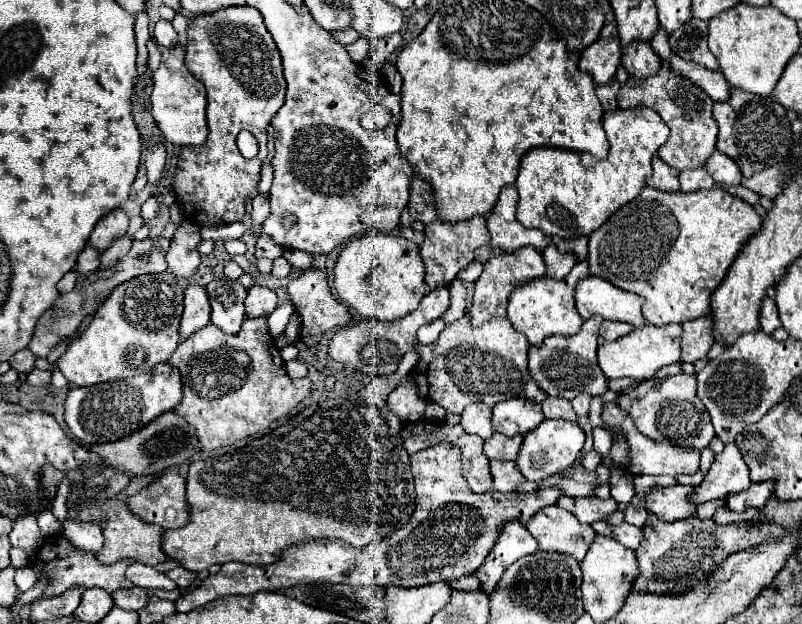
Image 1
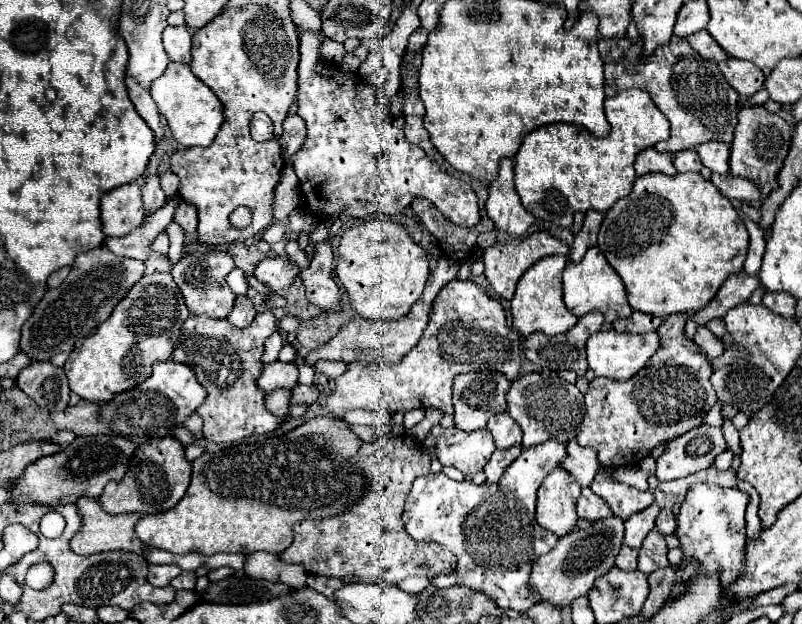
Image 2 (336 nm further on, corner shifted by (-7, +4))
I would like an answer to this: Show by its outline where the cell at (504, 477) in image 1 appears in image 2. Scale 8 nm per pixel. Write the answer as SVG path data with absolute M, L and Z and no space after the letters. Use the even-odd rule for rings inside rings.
M512 446L512 448L508 448L508 450L496 450L496 452L492 454L492 458L488 460L486 468L484 468L488 482L498 482L500 476L502 476L502 472L506 470L506 466L508 466L510 462L514 462L520 452L522 452L520 446Z

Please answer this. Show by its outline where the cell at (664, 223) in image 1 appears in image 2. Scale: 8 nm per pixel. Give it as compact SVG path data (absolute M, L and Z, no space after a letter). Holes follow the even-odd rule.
M646 174L636 178L632 192L606 212L598 234L598 248L622 278L628 304L634 310L666 318L676 312L692 314L704 308L728 276L742 272L748 252L748 230L732 202L726 200L710 180L704 180L702 174ZM656 198L660 204L652 202ZM656 222L662 222L662 240L652 236L652 226Z

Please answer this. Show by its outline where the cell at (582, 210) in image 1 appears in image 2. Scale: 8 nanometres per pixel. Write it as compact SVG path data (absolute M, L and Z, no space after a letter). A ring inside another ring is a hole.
M630 88L622 90L612 98L606 98L606 118L612 126L610 134L606 138L594 138L586 128L574 126L574 124L550 124L532 130L518 154L514 156L514 176L516 176L516 192L520 194L520 200L528 212L532 212L536 218L552 222L556 226L572 226L572 216L574 212L588 212L588 210L598 210L598 212L608 212L614 202L624 198L634 180L634 160L636 156L652 148L654 144L668 140L670 134L670 124L668 118L656 108L648 92Z

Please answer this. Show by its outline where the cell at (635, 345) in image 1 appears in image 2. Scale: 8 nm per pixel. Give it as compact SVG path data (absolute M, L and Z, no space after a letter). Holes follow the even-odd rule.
M614 330L598 332L590 336L590 340L586 342L588 366L594 370L596 376L606 376L614 380L630 380L636 372L642 370L642 366L654 356L658 348L660 348L658 332L646 332L646 334L618 334Z

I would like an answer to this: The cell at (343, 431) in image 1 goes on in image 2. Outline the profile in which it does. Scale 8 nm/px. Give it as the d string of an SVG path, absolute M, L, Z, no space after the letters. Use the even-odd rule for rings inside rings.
M316 416L302 426L264 440L242 442L214 452L204 452L194 460L192 482L184 498L168 512L142 516L136 524L136 536L146 544L172 554L200 552L212 556L218 552L270 552L280 554L292 544L292 526L302 520L340 516L352 504L358 504L366 492L366 476L358 472L352 458L358 454L362 440L350 430L350 424L330 416Z

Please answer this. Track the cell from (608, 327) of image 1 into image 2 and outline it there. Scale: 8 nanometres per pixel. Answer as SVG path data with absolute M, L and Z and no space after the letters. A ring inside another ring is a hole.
M632 312L630 318L622 318L616 320L612 326L616 332L634 332L634 334L644 334L644 332L652 332L662 324L662 318L644 314L644 312Z

